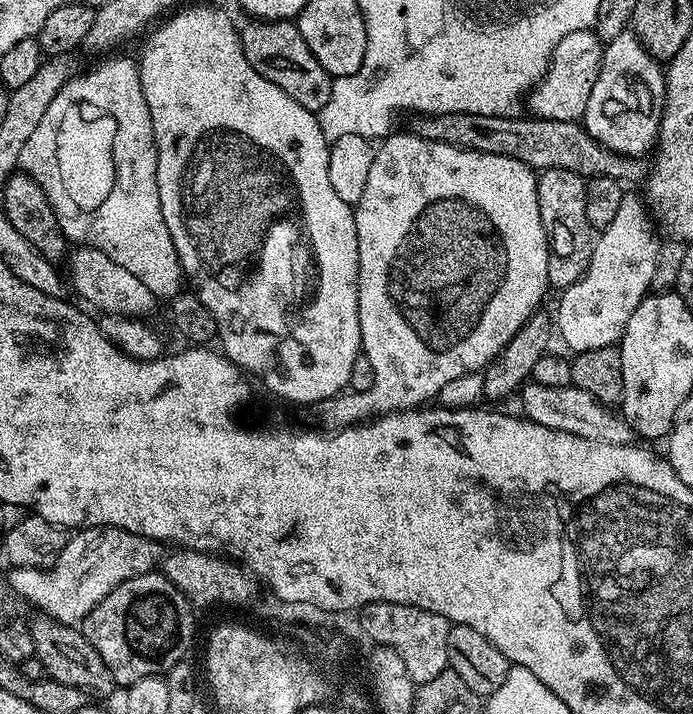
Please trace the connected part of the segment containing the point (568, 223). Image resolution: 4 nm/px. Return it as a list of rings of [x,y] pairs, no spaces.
[[[546,168],[537,175],[538,210],[548,229],[548,283],[553,289],[574,286],[592,257],[594,229],[586,218],[586,180],[565,168]]]

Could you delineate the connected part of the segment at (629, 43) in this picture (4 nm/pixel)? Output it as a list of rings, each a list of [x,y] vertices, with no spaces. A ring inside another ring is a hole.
[[[629,30],[604,44],[598,82],[590,90],[590,102],[582,117],[584,129],[604,148],[623,156],[643,157],[653,151],[660,134],[660,119],[664,109],[664,74],[661,61],[649,54]]]

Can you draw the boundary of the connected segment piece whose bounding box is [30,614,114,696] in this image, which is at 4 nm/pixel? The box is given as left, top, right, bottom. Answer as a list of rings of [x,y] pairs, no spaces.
[[[43,614],[35,617],[37,620],[30,626],[34,650],[37,658],[42,662],[44,674],[47,679],[62,682],[64,686],[80,688],[85,694],[97,692],[104,696],[111,688],[114,681],[106,662],[102,662],[102,654],[94,650],[94,646],[79,627],[71,624],[59,624]]]

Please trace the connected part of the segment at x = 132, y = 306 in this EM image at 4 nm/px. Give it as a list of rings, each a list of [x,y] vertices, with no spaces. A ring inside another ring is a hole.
[[[76,246],[71,249],[67,257],[67,275],[70,277],[70,284],[76,287],[76,292],[85,300],[85,305],[93,304],[97,308],[97,313],[105,316],[134,316],[137,318],[147,317],[148,311],[152,308],[154,297],[152,291],[146,286],[142,286],[142,281],[134,278],[130,270],[123,266],[118,266],[114,258],[106,258],[102,250],[87,246]]]

